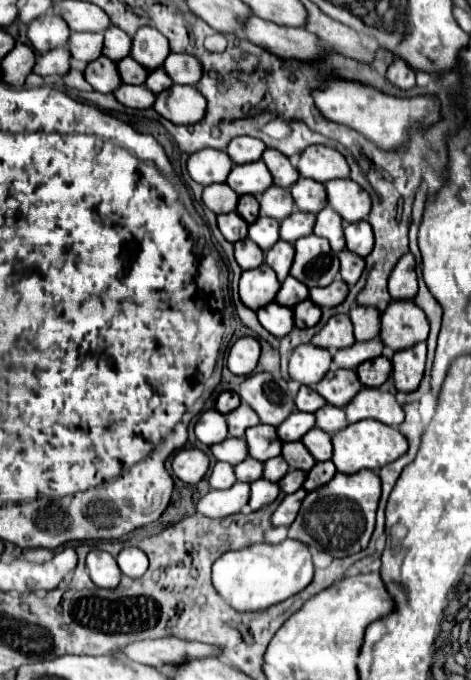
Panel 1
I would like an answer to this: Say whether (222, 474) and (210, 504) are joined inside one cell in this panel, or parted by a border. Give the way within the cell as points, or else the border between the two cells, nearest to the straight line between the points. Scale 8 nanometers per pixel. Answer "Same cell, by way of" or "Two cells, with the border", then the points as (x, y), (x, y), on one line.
Two cells, with the border (211, 489), (225, 490), (231, 488), (237, 481)

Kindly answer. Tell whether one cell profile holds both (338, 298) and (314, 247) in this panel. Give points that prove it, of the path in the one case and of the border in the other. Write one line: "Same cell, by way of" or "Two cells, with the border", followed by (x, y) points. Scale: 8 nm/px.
Two cells, with the border (309, 289), (315, 287), (328, 286), (328, 284), (331, 284), (334, 281), (334, 278), (337, 275), (339, 275)

